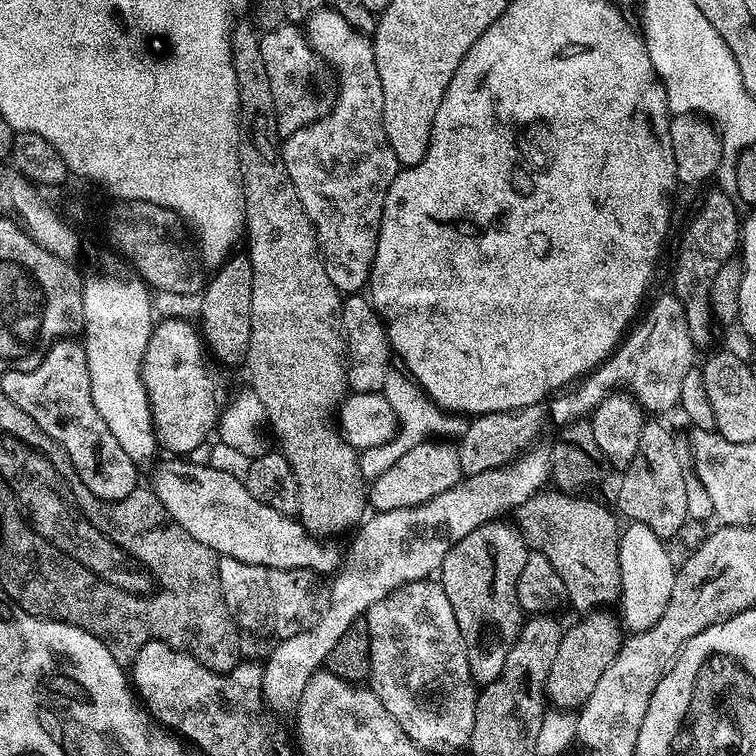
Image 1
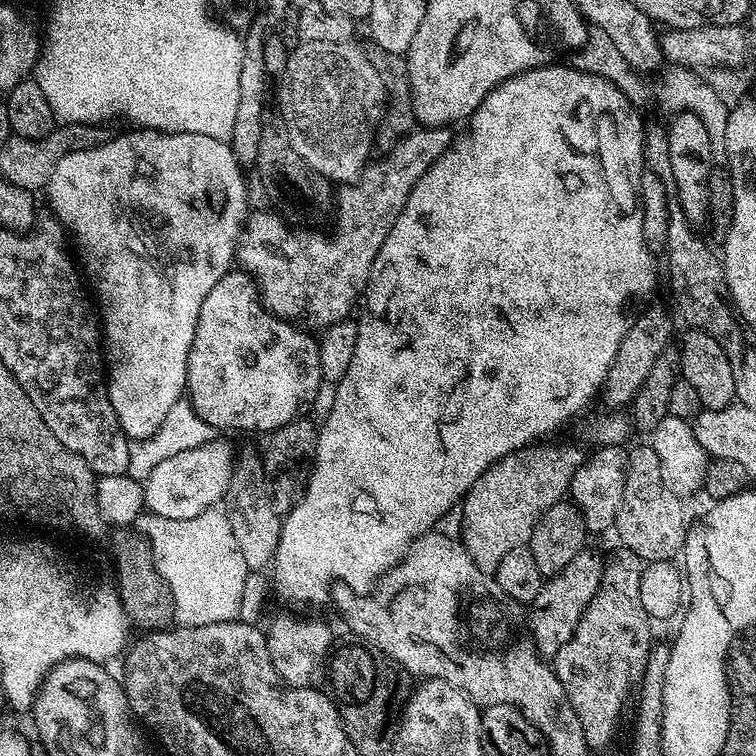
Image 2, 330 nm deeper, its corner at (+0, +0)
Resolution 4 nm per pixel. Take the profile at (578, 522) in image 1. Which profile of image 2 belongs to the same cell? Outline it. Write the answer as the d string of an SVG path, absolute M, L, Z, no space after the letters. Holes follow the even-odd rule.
M620 546L617 549L612 557L604 560L600 588L589 602L570 642L566 642L554 657L558 682L562 682L562 690L578 714L584 737L592 746L611 742L620 724L628 691L635 680L636 683L643 681L649 667L648 655L652 652L654 624L642 607L645 561L628 548Z

